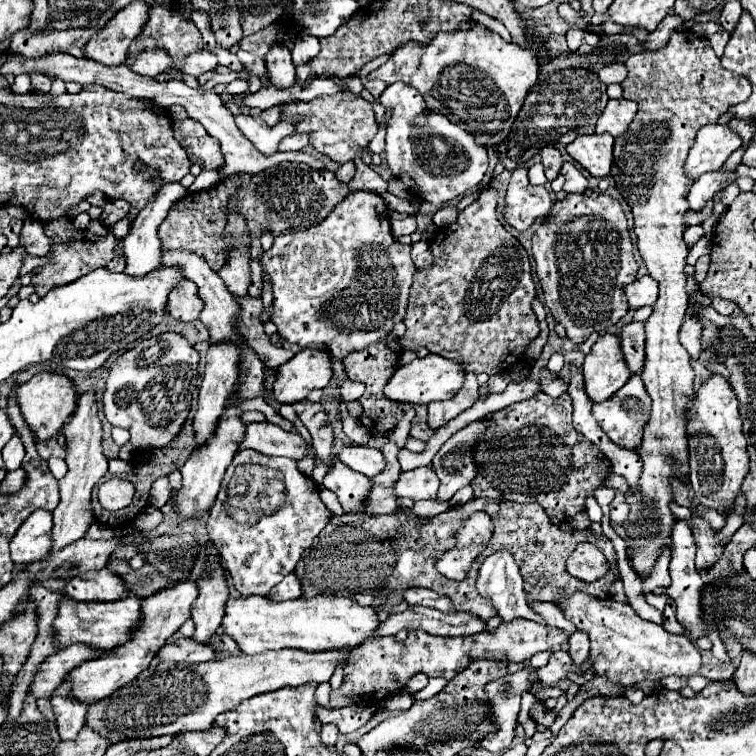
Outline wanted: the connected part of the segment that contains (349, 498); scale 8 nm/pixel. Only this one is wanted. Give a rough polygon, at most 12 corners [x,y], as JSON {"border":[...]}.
{"border":[[339,458],[323,480],[345,512],[359,512],[371,480]]}

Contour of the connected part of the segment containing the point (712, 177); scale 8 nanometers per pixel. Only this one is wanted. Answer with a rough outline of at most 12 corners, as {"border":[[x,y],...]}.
{"border":[[721,170],[703,174],[689,190],[689,208],[701,212],[721,188],[735,174]]}

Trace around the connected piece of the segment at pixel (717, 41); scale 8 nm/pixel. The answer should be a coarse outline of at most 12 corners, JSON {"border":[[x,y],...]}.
{"border":[[715,32],[709,36],[709,44],[719,58],[723,56],[729,32]]}

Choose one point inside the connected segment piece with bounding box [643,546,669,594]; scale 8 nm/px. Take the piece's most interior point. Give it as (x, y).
(658, 577)

